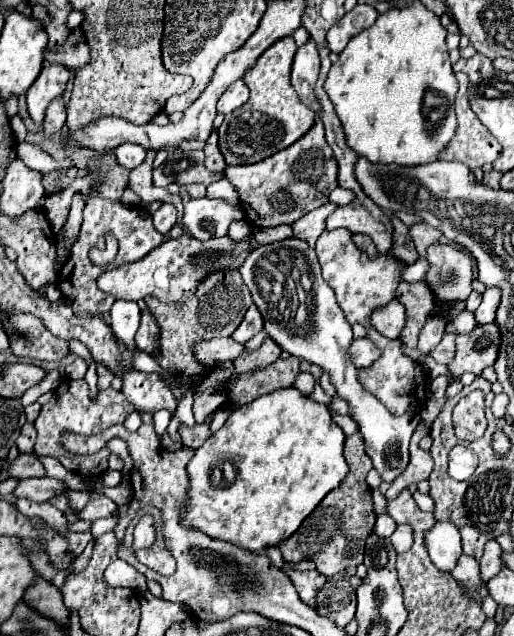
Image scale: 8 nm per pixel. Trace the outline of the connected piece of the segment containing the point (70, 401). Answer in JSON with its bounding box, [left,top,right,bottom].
[34,378,134,476]

